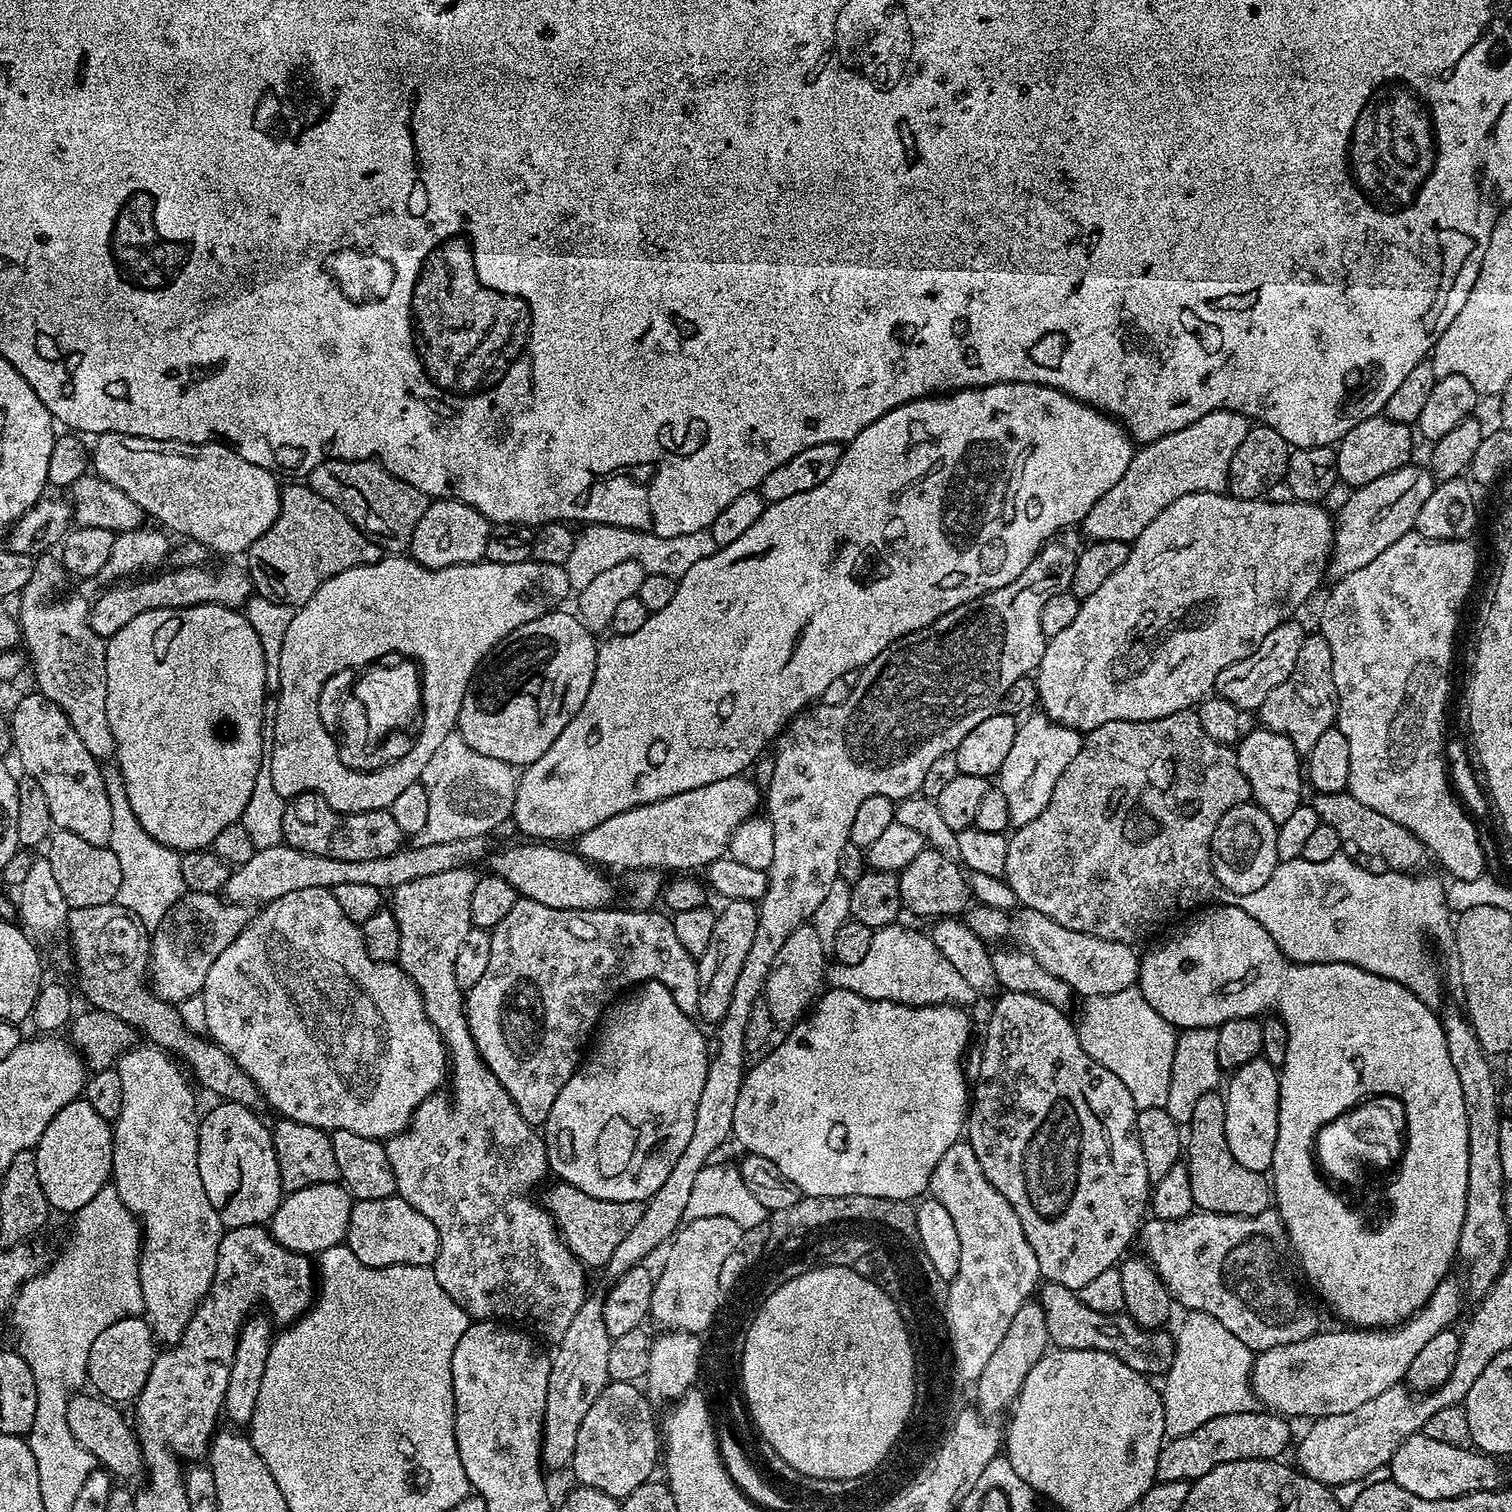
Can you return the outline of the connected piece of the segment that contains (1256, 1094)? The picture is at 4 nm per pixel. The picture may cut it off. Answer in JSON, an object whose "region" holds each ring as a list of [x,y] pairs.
{"region":[[[1257,1058],[1246,1062],[1246,1066],[1236,1069],[1226,1080],[1228,1092],[1223,1093],[1226,1106],[1226,1142],[1230,1146],[1230,1154],[1246,1166],[1246,1170],[1267,1173],[1274,1158],[1274,1142],[1278,1142],[1278,1106],[1280,1105],[1280,1074],[1270,1061]]]}

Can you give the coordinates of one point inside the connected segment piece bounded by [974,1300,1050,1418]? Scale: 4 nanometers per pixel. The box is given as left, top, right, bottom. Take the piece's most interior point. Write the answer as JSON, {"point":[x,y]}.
{"point":[1025,1342]}

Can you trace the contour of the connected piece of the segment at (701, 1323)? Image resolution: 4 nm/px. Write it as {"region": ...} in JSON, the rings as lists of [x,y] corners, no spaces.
{"region":[[[706,1217],[687,1221],[672,1237],[666,1248],[668,1257],[664,1260],[664,1269],[655,1277],[656,1285],[652,1295],[650,1316],[653,1321],[656,1319],[661,1324],[661,1329],[701,1334],[710,1328],[708,1320],[712,1317],[716,1303],[722,1299],[716,1284],[718,1276],[725,1274],[728,1259],[732,1260],[735,1257],[743,1234],[744,1230],[733,1218]]]}

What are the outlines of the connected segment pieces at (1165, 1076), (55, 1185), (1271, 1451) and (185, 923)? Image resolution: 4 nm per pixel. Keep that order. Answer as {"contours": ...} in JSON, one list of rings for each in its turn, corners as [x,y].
{"contours":[[[[1133,996],[1087,997],[1083,1001],[1084,1013],[1078,1019],[1080,1041],[1090,1058],[1122,1078],[1136,1109],[1167,1108],[1178,1032],[1144,999]]],[[[81,1098],[62,1106],[54,1118],[50,1118],[50,1126],[42,1130],[42,1138],[34,1149],[38,1162],[38,1182],[42,1182],[42,1194],[46,1194],[49,1209],[74,1214],[98,1194],[109,1183],[112,1175],[112,1130],[113,1125],[102,1119],[90,1106],[88,1101]]],[[[1271,1410],[1222,1414],[1218,1418],[1210,1418],[1210,1422],[1202,1422],[1202,1426],[1198,1426],[1198,1430],[1194,1430],[1192,1434],[1171,1438],[1165,1443],[1158,1454],[1157,1481],[1191,1482],[1202,1478],[1202,1474],[1222,1462],[1280,1460],[1288,1443],[1289,1448],[1293,1443],[1292,1428],[1288,1424],[1291,1423],[1284,1416]]],[[[184,892],[180,900],[174,902],[171,912],[165,917],[159,926],[151,933],[152,938],[152,988],[151,991],[158,998],[168,1000],[171,1004],[179,1005],[180,1001],[199,996],[203,993],[206,974],[210,974],[210,966],[218,959],[218,954],[242,934],[242,930],[248,924],[250,912],[245,905],[233,904],[223,895],[211,892]]]]}

